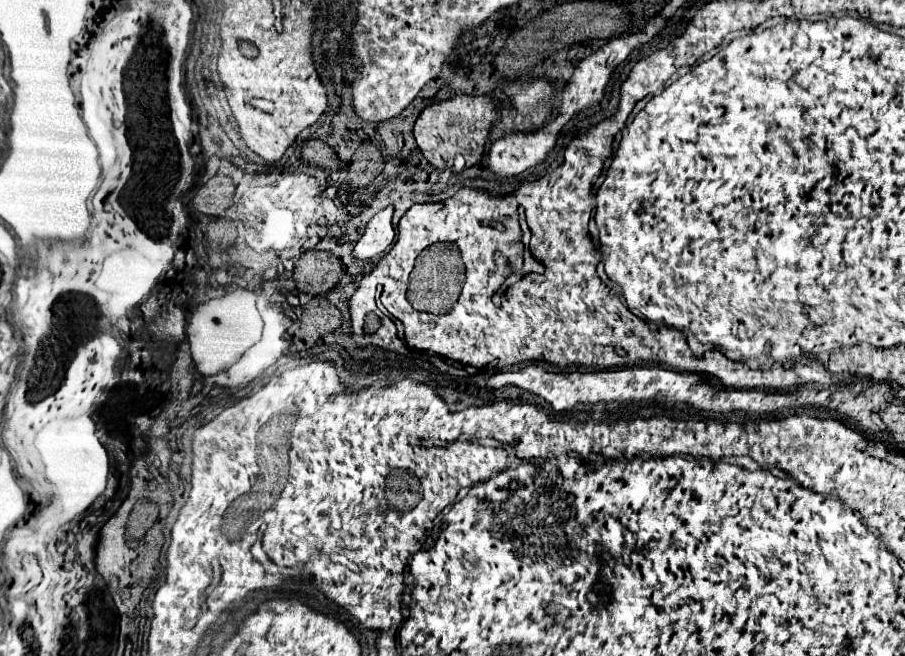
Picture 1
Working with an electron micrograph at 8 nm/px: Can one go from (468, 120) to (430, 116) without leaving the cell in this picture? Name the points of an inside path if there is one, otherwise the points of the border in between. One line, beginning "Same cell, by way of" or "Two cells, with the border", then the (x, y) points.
Same cell, by way of (448, 118)

